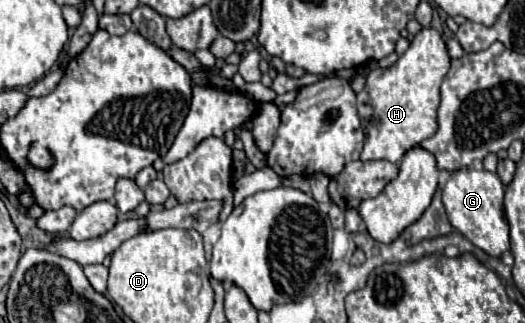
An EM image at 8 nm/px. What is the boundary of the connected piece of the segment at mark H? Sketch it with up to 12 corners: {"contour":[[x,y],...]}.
{"contour":[[422,28],[356,102],[360,160],[398,164],[438,130],[444,36]]}

